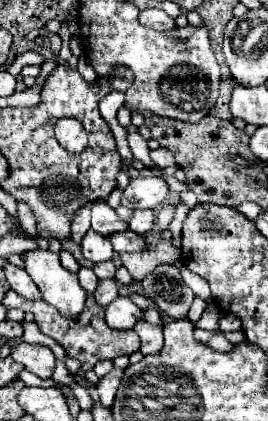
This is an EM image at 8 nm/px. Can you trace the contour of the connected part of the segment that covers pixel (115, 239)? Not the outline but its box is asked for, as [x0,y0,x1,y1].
[108,230,146,254]

